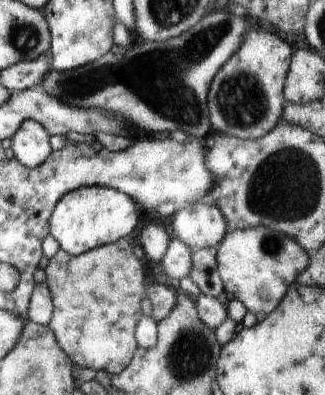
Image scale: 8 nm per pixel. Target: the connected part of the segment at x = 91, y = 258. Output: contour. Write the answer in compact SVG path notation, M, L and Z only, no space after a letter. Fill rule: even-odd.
M126 239L94 248L79 256L68 255L60 249L49 260L45 271L53 312L48 326L54 332L58 345L82 371L103 370L108 375L118 375L132 361L137 348L134 324L137 324L138 314L142 314L140 302L146 297L147 265L133 254L132 246Z

